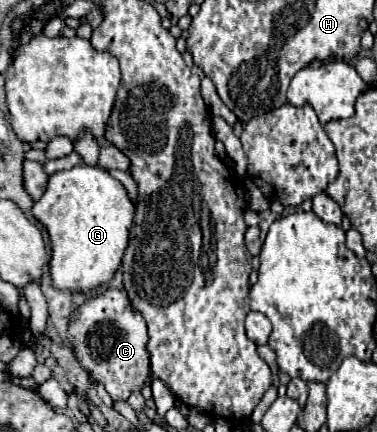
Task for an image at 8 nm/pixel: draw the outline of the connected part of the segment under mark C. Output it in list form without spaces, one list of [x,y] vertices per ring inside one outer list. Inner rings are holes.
[[[106,289],[92,299],[86,299],[70,317],[68,339],[78,363],[92,379],[104,383],[112,399],[128,399],[134,389],[142,389],[150,373],[150,355],[146,351],[146,323],[130,305],[130,299],[120,289]]]

